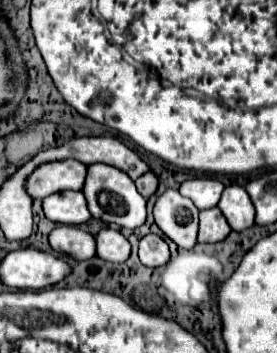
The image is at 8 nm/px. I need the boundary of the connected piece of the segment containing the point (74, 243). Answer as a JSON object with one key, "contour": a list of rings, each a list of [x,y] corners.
{"contour":[[[58,226],[50,232],[48,242],[52,250],[66,254],[74,260],[88,260],[96,254],[94,236],[76,226]]]}

